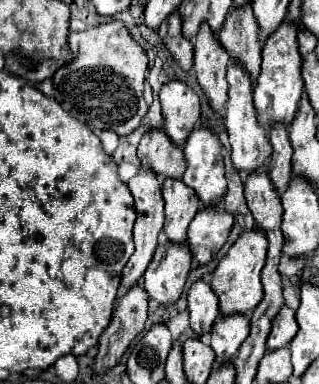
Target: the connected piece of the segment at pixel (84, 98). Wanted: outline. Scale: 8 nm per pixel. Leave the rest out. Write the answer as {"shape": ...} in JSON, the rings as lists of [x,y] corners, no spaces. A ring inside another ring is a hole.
{"shape":[[[111,21],[79,33],[69,33],[67,41],[73,51],[73,61],[57,69],[57,73],[53,75],[55,99],[63,107],[67,107],[69,113],[83,117],[91,127],[111,129],[117,135],[129,135],[131,131],[135,131],[149,109],[143,99],[147,55],[141,45],[133,41],[121,21]],[[111,75],[119,77],[121,83],[113,83]],[[87,85],[97,85],[97,93],[85,89]]]}

